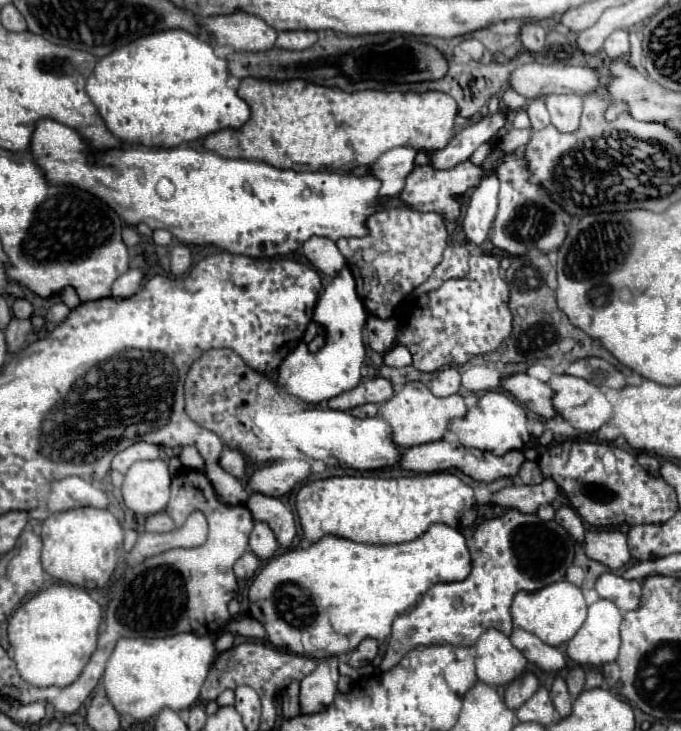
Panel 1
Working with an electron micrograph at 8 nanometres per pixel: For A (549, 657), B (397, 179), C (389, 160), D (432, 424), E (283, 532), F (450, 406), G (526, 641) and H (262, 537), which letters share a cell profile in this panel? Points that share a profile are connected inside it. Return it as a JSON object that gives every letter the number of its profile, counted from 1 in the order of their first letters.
{"A":1,"B":2,"C":2,"D":3,"E":4,"F":3,"G":1,"H":5}

